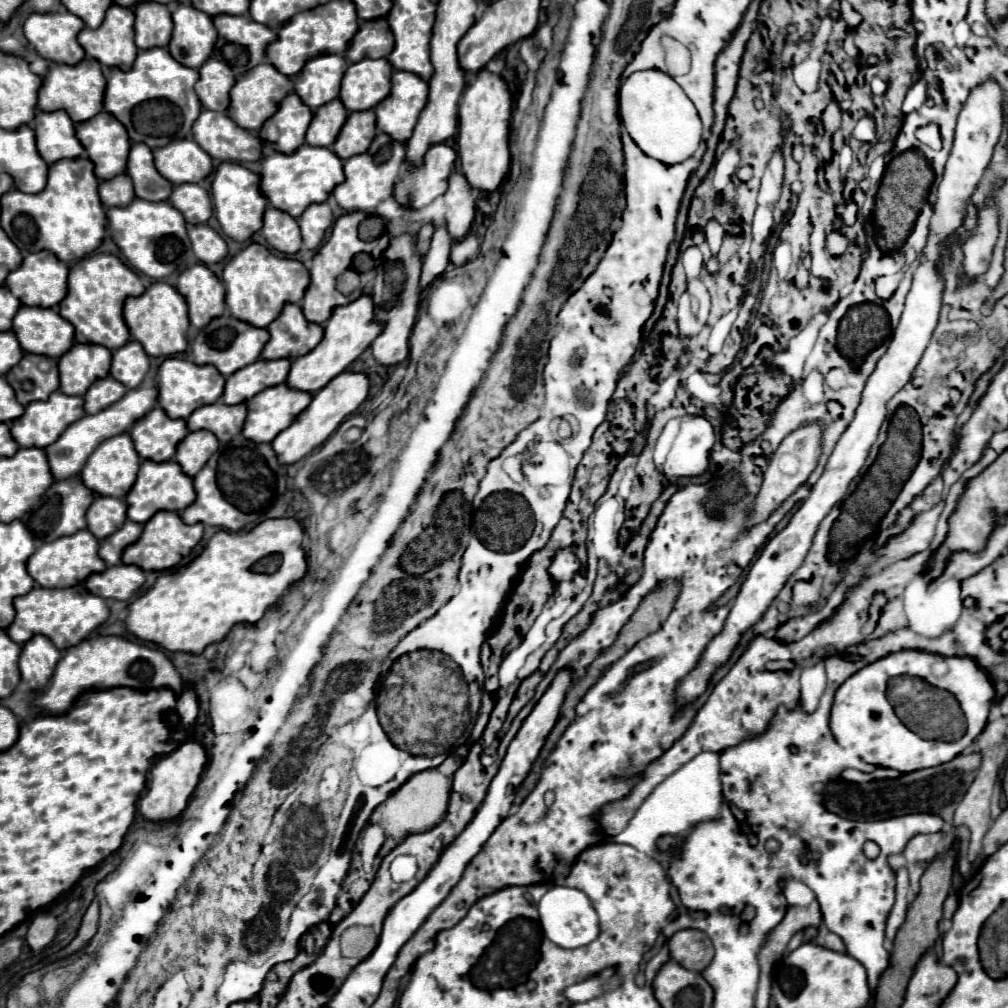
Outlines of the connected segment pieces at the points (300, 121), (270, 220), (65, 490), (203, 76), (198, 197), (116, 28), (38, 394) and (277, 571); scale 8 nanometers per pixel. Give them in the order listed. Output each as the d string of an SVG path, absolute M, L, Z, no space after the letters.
M296 93L282 99L276 115L272 115L260 129L260 137L266 147L280 153L294 153L304 143L306 129L312 121L312 111L302 105Z
M268 207L264 213L262 233L264 233L268 245L280 253L292 255L302 245L302 237L300 237L296 219L274 207Z
M70 477L64 481L56 481L40 499L40 503L32 509L28 519L28 529L40 541L54 541L64 535L74 535L80 529L86 529L86 509L92 505L96 493L82 485L80 477Z
M208 59L198 71L200 79L194 89L202 107L210 111L226 111L230 105L230 89L236 83L234 71L218 59Z
M176 185L170 195L170 203L184 215L186 223L206 223L212 217L210 195L200 185Z
M112 5L106 11L106 19L98 29L84 27L78 33L78 43L86 55L94 57L102 65L130 69L138 47L134 45L134 11Z
M26 353L22 361L10 369L6 375L6 381L16 391L16 399L22 405L28 405L30 401L46 401L50 393L58 389L58 369L56 361L50 361L50 369L42 371L38 363L42 357Z
M296 517L266 519L254 529L244 533L218 531L206 545L206 549L184 569L166 571L156 579L156 585L130 605L126 619L128 631L142 641L156 643L166 651L202 653L210 643L222 641L236 623L256 623L262 619L268 607L272 607L284 591L300 581L306 573L306 555L302 549L304 529Z

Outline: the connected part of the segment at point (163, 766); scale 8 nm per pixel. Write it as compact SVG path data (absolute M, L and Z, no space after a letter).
M184 741L180 743L178 749L160 757L158 763L152 767L150 789L146 789L146 793L140 797L138 803L138 811L142 813L142 817L148 821L170 821L178 817L186 809L186 803L194 793L194 787L198 785L200 775L204 771L204 765L206 765L206 749L196 741Z

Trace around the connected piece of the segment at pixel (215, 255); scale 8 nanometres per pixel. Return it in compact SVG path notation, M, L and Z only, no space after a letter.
M188 225L188 235L192 241L194 255L206 263L218 263L228 255L226 241L210 225Z

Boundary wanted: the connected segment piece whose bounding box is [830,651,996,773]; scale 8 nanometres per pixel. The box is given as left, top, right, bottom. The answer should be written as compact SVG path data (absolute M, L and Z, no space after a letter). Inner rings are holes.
M898 651L882 657L858 673L848 677L840 689L836 691L832 715L830 715L830 729L836 741L844 747L854 751L860 759L872 765L890 767L900 773L912 773L926 767L936 767L946 761L952 761L958 753L962 753L972 739L984 729L984 719L988 719L988 711L994 699L994 687L990 677L968 657L940 657L922 651ZM894 675L914 675L926 679L930 685L950 691L958 703L962 703L962 711L966 717L966 733L960 741L946 743L946 741L928 741L912 733L894 713L892 705L888 703L886 689L888 681Z

